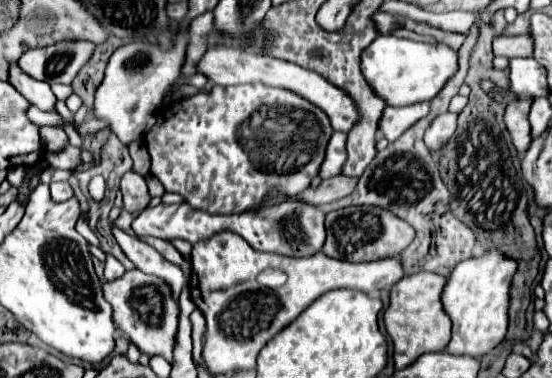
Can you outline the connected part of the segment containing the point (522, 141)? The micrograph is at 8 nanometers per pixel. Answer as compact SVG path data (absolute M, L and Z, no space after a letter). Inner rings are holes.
M514 98L508 106L506 106L506 128L512 136L512 142L516 146L516 150L520 152L520 156L524 156L524 152L528 150L532 136L530 136L530 122L528 122L528 112L532 106L534 98Z

